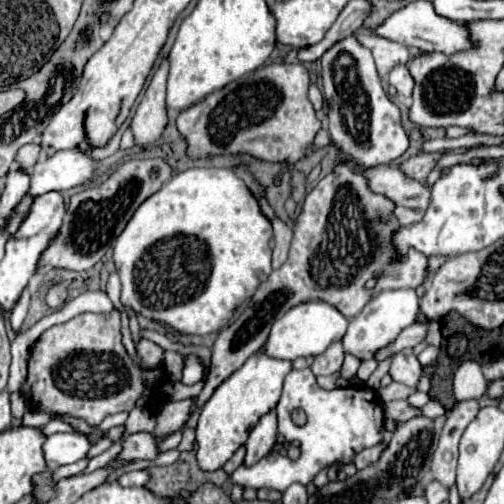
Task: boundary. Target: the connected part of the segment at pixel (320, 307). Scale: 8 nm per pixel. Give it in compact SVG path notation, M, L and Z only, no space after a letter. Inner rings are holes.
M322 300L302 302L294 308L290 308L280 320L274 322L270 336L262 350L272 358L282 358L282 360L296 360L300 356L304 356L304 358L318 356L334 340L340 340L346 334L346 328L348 328L348 320L332 304L322 302Z

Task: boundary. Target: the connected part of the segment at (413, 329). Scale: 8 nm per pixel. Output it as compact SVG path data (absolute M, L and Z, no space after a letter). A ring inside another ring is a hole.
M414 322L412 326L408 326L406 330L402 330L400 336L398 336L394 342L390 342L390 344L384 346L382 350L378 350L378 352L374 354L374 360L380 362L380 360L386 360L388 356L394 356L394 354L402 352L404 348L414 348L414 346L420 344L424 338L426 338L426 324Z

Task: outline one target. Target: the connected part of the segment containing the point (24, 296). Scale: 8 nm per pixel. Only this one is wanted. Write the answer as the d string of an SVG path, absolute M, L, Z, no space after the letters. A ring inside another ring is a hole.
M25 288L21 294L20 299L16 303L11 314L11 326L15 332L19 332L21 325L23 324L24 318L30 307L31 294L28 288Z

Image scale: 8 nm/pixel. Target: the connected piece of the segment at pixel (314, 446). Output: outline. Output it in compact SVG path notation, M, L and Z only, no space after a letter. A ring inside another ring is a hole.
M292 370L284 380L282 398L276 406L278 410L278 428L286 438L300 442L300 456L298 460L290 460L284 454L272 452L264 456L254 466L240 466L232 472L232 482L242 488L272 488L284 492L292 482L308 484L314 480L314 476L334 462L346 464L352 462L354 454L378 444L382 440L384 432L384 412L382 402L370 388L334 388L334 390L322 390L316 384L316 376L306 370ZM302 408L308 416L308 422L304 428L298 428L290 414Z

